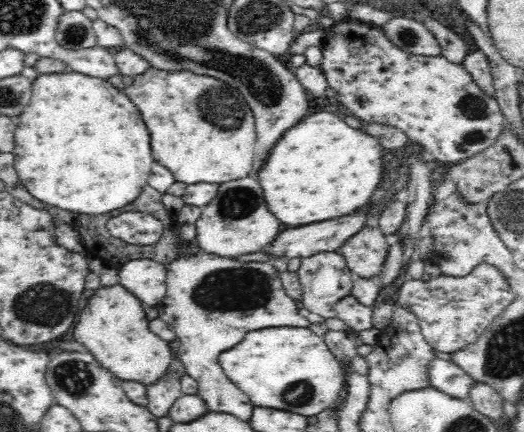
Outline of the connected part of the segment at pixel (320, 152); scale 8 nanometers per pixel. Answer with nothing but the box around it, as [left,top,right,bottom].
[261,108,385,225]

